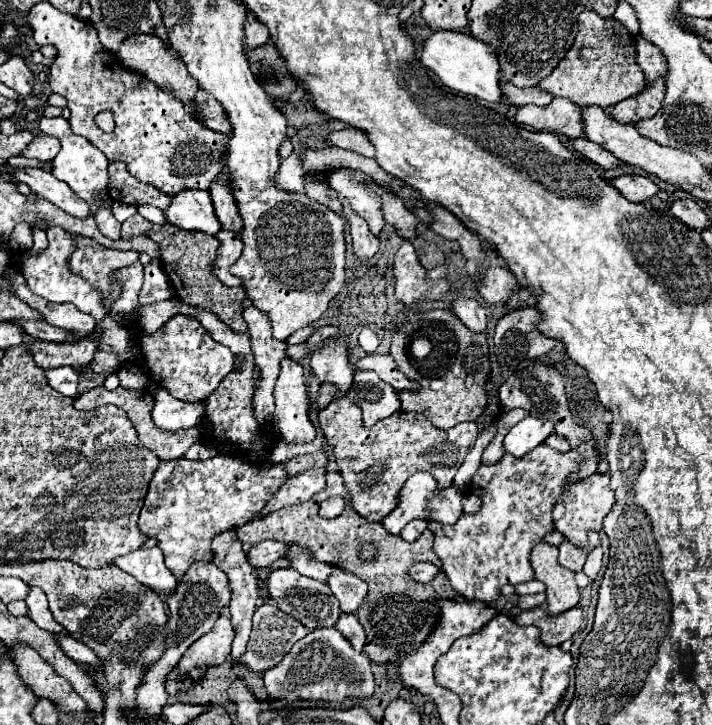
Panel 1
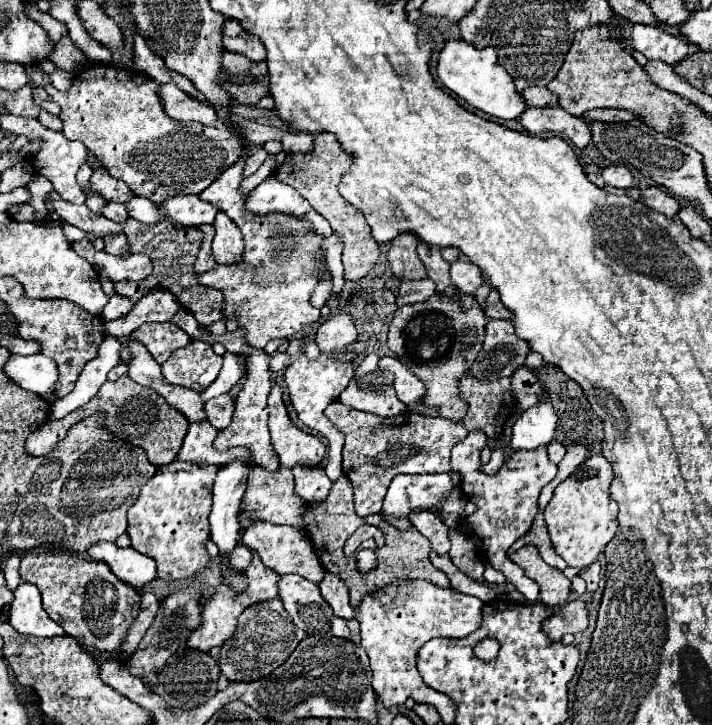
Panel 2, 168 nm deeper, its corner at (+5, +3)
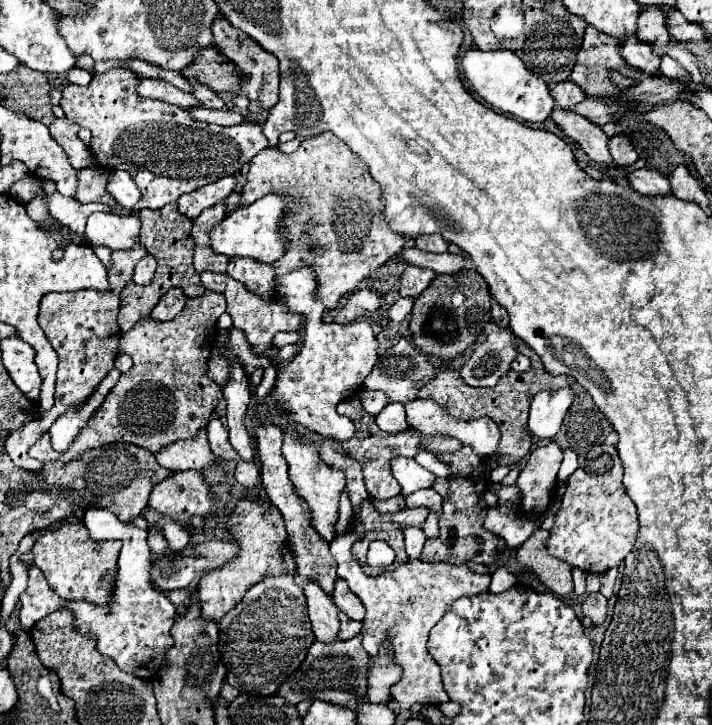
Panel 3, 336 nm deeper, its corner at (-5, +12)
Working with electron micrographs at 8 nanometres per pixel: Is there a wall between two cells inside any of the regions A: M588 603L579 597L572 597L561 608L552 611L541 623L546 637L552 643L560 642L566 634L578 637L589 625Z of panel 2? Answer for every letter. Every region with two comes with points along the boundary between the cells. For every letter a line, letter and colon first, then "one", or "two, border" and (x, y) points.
A: one

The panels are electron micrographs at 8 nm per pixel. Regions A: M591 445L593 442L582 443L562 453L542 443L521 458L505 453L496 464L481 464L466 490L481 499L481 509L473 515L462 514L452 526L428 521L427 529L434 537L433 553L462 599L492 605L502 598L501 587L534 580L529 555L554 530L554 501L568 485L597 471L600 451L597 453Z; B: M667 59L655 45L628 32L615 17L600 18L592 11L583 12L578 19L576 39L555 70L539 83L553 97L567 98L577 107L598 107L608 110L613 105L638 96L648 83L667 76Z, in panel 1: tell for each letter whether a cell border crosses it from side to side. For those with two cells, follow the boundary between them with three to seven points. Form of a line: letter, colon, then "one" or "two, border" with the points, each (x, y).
A: one
B: two, border (636, 37), (636, 63), (640, 67), (641, 74), (647, 83)

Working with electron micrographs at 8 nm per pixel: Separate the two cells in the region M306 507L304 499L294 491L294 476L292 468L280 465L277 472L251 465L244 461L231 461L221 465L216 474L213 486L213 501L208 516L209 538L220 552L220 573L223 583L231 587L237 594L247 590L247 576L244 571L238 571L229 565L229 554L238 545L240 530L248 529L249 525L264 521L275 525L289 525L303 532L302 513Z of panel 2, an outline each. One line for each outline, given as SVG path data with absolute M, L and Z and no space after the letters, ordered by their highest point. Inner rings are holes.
M231 461L225 465L221 465L220 471L216 474L213 486L213 501L208 516L209 519L209 538L218 547L220 552L220 573L223 583L227 587L231 587L237 594L244 593L247 590L247 576L244 571L238 571L229 565L229 554L238 545L238 537L240 533L240 525L238 520L240 502L243 493L246 490L246 483L248 480L247 462L244 461Z
M247 464L248 480L246 490L243 493L239 508L239 525L242 530L248 529L249 525L264 521L275 525L289 525L303 532L302 513L306 507L304 499L294 491L294 476L292 468L280 465L277 472L269 472L268 469Z

